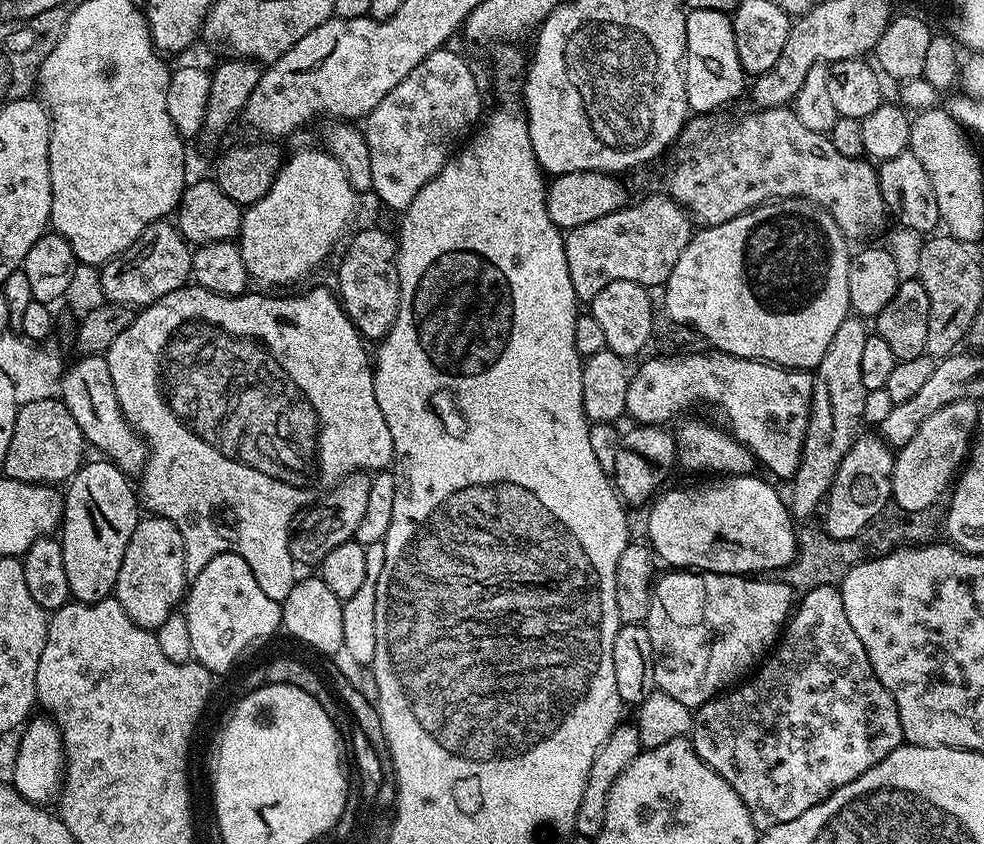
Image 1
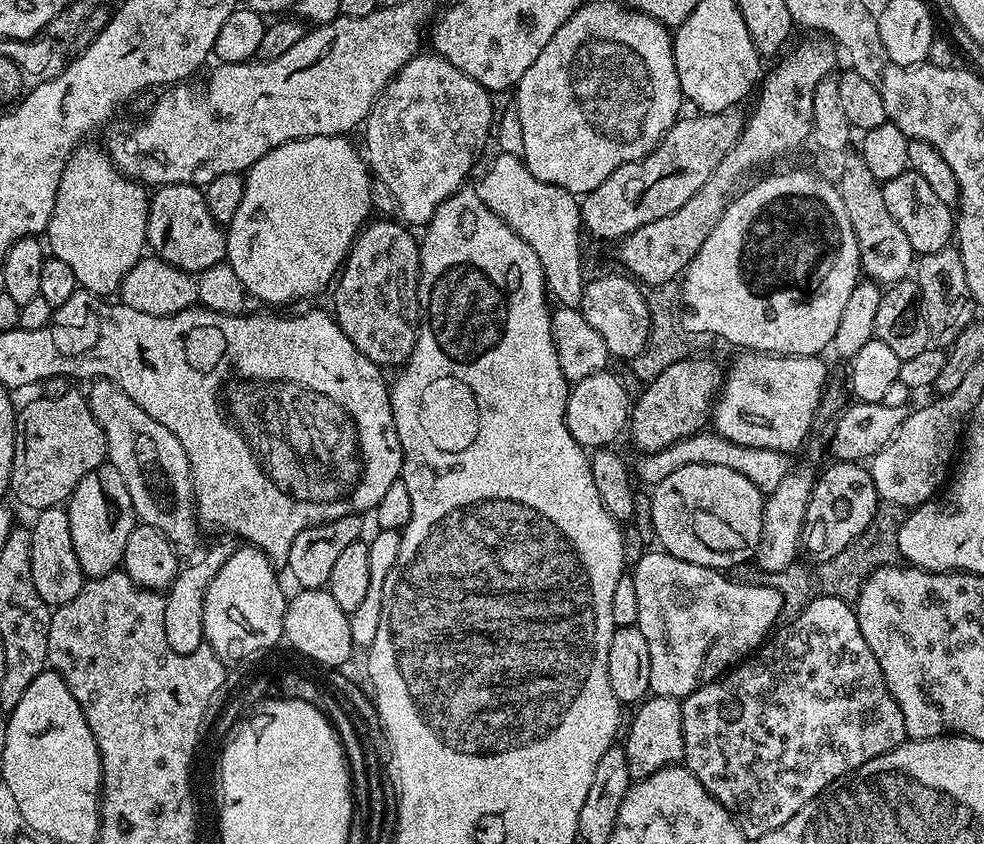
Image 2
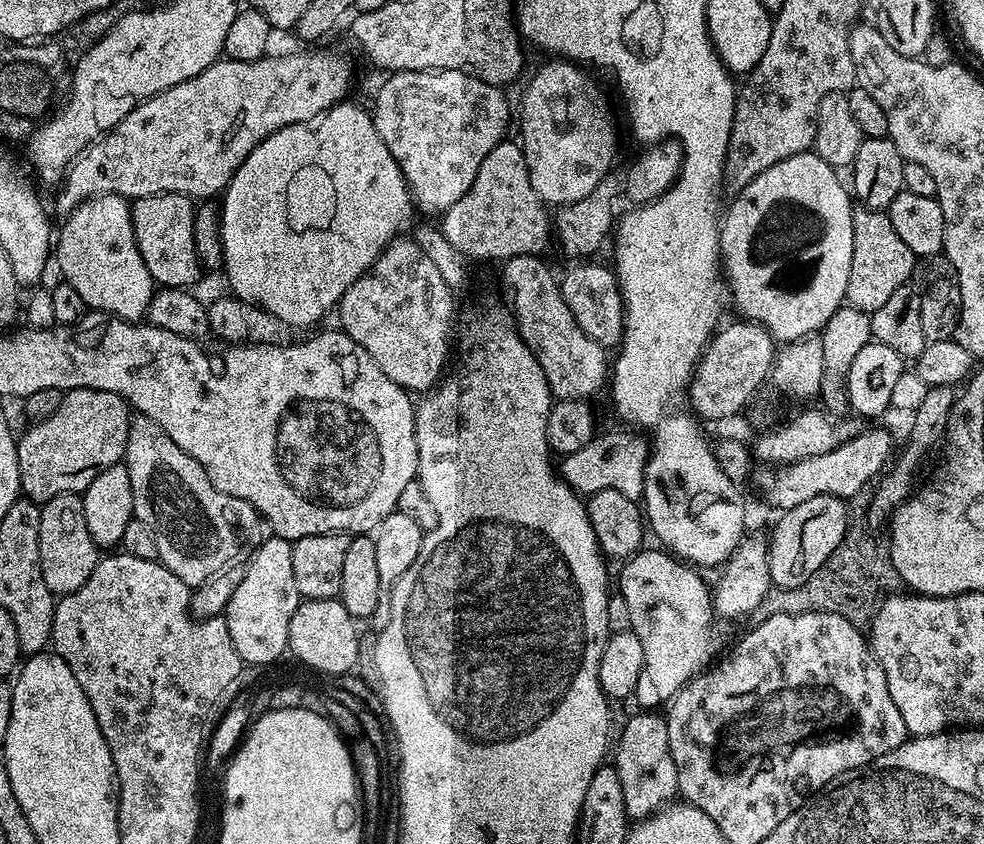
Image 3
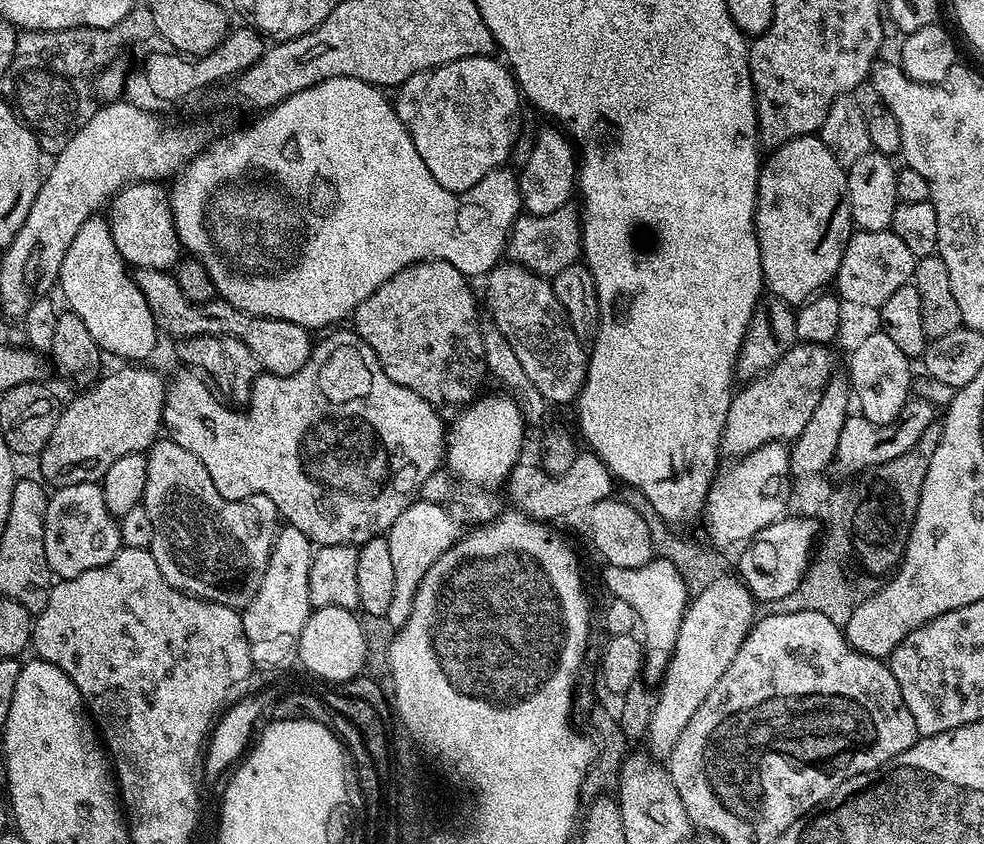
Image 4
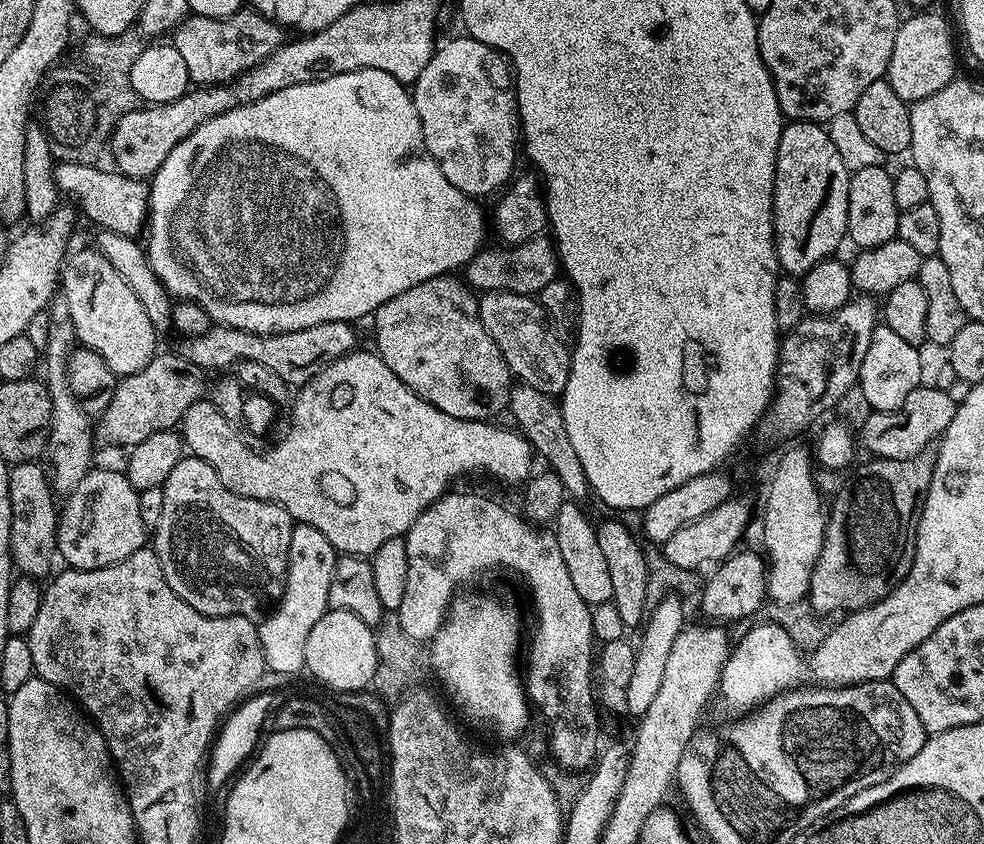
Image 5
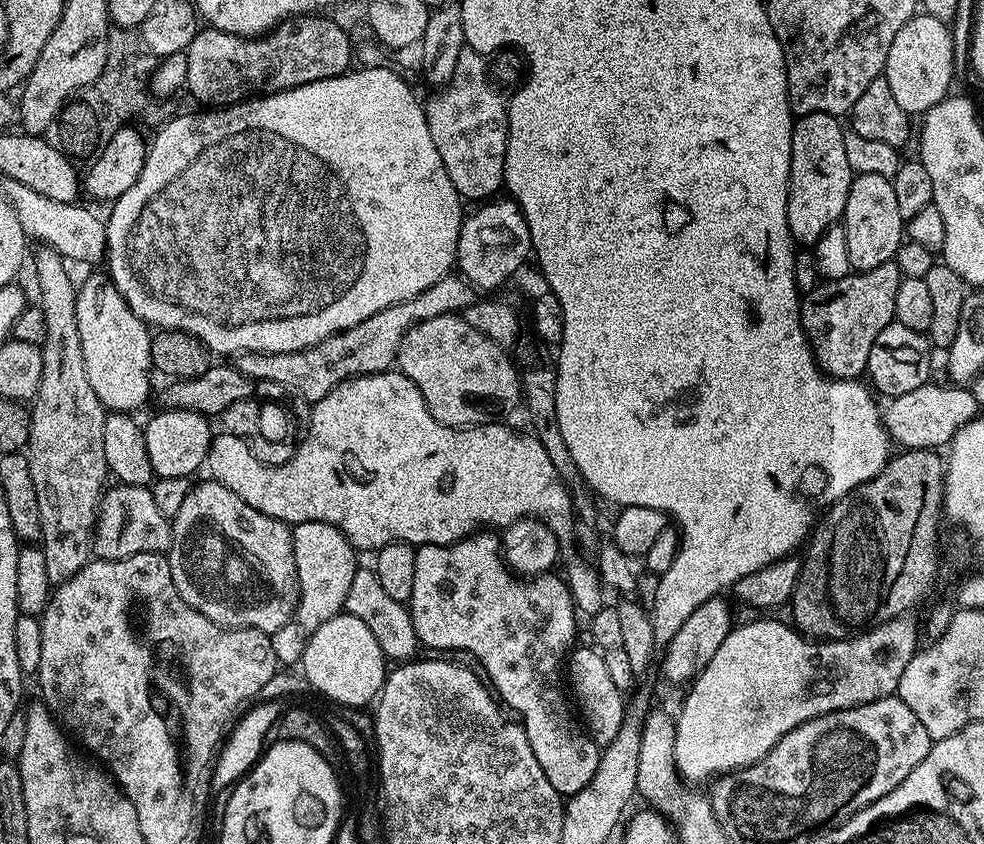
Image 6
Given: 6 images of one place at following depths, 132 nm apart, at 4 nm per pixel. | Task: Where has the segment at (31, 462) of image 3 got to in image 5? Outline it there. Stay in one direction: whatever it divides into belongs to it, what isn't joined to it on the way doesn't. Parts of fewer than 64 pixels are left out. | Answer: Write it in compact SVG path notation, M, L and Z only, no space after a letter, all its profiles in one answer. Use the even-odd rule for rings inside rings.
M161 351L153 356L152 361L142 370L123 377L117 383L114 394L110 398L110 406L106 406L106 410L98 418L99 439L101 436L108 444L125 444L125 446L146 442L146 438L150 438L150 434L158 434L159 432L175 429L183 421L186 410L190 410L190 406L194 406L194 402L205 399L205 369L191 364L183 354L176 353L175 356L172 352L163 352Z

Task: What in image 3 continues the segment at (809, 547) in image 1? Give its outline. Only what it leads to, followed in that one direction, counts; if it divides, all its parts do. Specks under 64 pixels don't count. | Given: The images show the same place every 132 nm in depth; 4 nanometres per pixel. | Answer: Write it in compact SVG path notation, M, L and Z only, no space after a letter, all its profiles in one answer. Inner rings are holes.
M853 523L849 527L838 550L834 550L828 561L813 576L807 577L802 586L797 588L773 586L766 594L763 607L768 608L767 611L771 614L795 616L807 612L829 612L846 618L851 624L867 625L882 597L885 594L895 593L899 589L896 587L901 587L902 581L885 545L883 548L870 533L864 532L865 525L861 524Z

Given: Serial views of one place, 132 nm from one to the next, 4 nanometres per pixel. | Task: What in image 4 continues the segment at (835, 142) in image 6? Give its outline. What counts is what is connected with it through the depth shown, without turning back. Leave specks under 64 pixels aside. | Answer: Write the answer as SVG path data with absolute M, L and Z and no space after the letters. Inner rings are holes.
M819 135L799 136L786 142L763 161L756 191L756 237L762 258L764 286L777 300L799 306L833 283L842 262L844 247L853 231L852 209L848 203L848 173L845 165L830 154Z

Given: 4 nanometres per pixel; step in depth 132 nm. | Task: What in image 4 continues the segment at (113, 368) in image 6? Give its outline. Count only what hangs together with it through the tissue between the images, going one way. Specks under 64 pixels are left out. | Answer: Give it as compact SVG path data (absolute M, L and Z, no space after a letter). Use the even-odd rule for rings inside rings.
M103 215L92 216L82 222L82 230L74 234L66 258L62 258L62 270L58 281L59 291L64 291L67 307L90 330L90 338L105 353L113 352L124 362L144 362L156 348L158 329L146 306L142 290L138 290L129 265L124 263L118 246L110 234L110 226Z

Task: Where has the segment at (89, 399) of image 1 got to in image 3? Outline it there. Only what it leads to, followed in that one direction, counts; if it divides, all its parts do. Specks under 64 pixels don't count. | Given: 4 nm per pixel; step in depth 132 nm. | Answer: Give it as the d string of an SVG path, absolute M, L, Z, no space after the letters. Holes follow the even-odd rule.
M136 414L131 417L122 463L130 474L135 519L150 526L154 542L158 542L160 563L165 564L174 574L178 574L178 578L182 578L182 582L189 586L208 583L223 570L230 558L243 555L249 545L252 548L259 547L267 539L270 529L260 512L245 499L219 492L210 482L206 470L202 470L200 462L190 458L190 454L178 447L170 438L170 434L166 434L166 430L162 430L162 426L158 426L158 422L148 416Z

